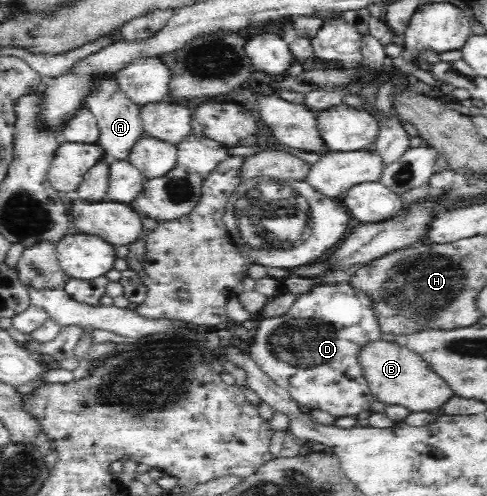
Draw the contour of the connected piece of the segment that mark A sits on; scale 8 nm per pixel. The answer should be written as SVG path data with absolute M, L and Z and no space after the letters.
M108 82L101 88L101 92L97 92L88 100L88 109L98 122L100 130L98 146L100 149L111 160L128 161L129 156L133 154L133 149L137 146L137 141L145 134L140 108L125 98L116 82Z

